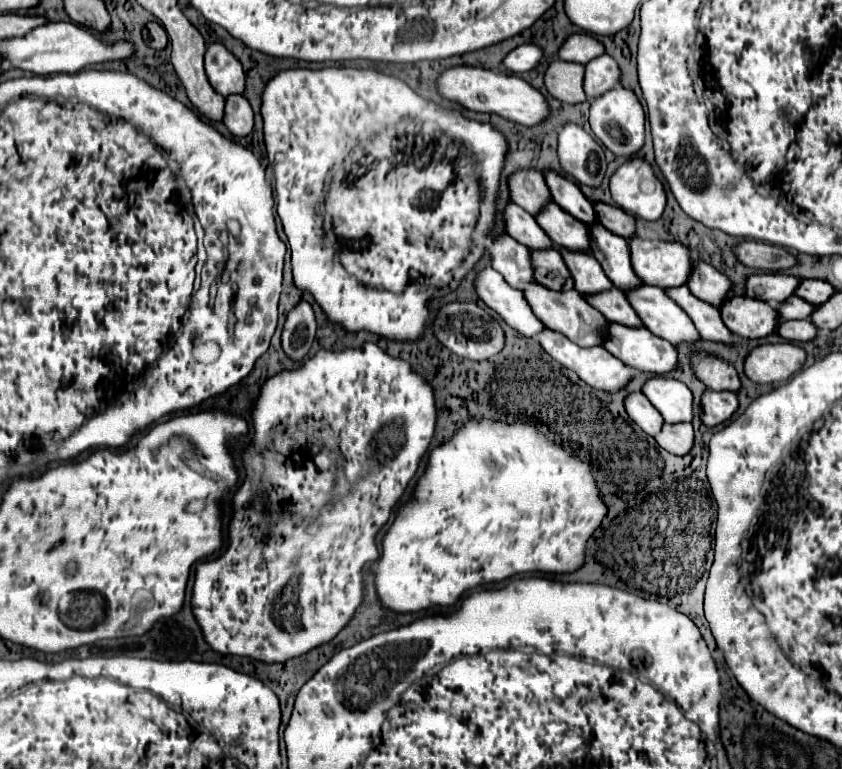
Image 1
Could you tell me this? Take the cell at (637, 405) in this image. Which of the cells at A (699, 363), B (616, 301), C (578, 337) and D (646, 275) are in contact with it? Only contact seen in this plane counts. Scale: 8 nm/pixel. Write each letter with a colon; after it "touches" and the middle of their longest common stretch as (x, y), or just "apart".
A: apart
B: apart
C: apart
D: apart

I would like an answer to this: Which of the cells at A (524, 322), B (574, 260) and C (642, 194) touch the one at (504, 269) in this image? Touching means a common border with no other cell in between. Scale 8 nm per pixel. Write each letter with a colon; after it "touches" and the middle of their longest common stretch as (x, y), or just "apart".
A: touches (504, 279)
B: apart
C: apart

